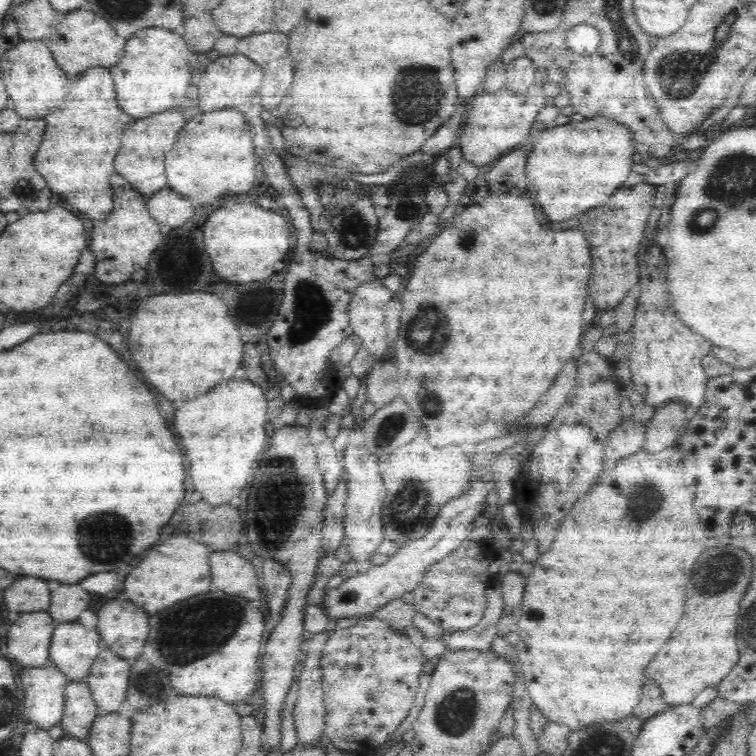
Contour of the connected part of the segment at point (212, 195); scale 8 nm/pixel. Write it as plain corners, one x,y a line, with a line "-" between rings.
214,110
188,120
165,161
168,186
192,204
212,204
220,196
246,192
260,174
250,126
238,110

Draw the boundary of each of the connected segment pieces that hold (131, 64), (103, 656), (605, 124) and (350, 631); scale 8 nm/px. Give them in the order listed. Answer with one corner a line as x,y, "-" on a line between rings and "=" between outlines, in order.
148,28
140,30
126,42
124,58
110,68
116,84
116,98
120,108
136,118
146,118
150,114
176,108
186,90
194,84
188,68
188,46
177,30
=
102,647
99,656
94,660
94,664
92,664
90,674
84,678
84,681
91,690
94,702
99,708
100,713
118,713
122,711
120,706
122,706
122,703
126,700
130,668
131,661
120,658
=
595,117
537,132
540,134
535,135
526,159
526,178
536,186
538,206
552,222
570,220
580,212
606,204
632,175
632,155
636,149
627,126
=
366,619
355,626
336,628
328,632
321,659
325,706
324,736
330,738
334,747
346,753
382,746
400,727
408,716
408,711
414,707
420,674
426,662
421,648
414,646
406,633
394,630
378,619

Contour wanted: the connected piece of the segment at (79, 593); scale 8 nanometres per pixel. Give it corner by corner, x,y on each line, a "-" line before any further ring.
58,584
52,590
50,615
57,623
74,621
84,610
91,610
90,594
78,584

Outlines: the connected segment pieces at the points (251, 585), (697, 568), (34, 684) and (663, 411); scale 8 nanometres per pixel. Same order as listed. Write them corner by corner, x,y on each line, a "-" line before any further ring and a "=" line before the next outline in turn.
214,552
210,554
210,566
214,588
228,594
240,594
254,604
261,599
256,570
244,556
232,552
=
716,542
714,548
704,550
698,562
694,564
692,578
688,582
686,592
686,614
680,620
678,628
674,630
672,638
666,642
666,646
654,656
654,662
646,668
646,676
654,678
664,694
664,700
670,705
688,704
692,702
702,690
714,686
716,688
738,664
740,654
736,646
736,622
738,622
738,610
740,602
748,593
752,583
752,556
746,550
=
54,664
24,667
18,673
24,688
24,708
29,726
48,730
64,717
64,690
69,679
=
678,401
656,408
653,417
646,424
645,442
642,448
654,454
665,448
677,446
679,434
690,416
690,406

